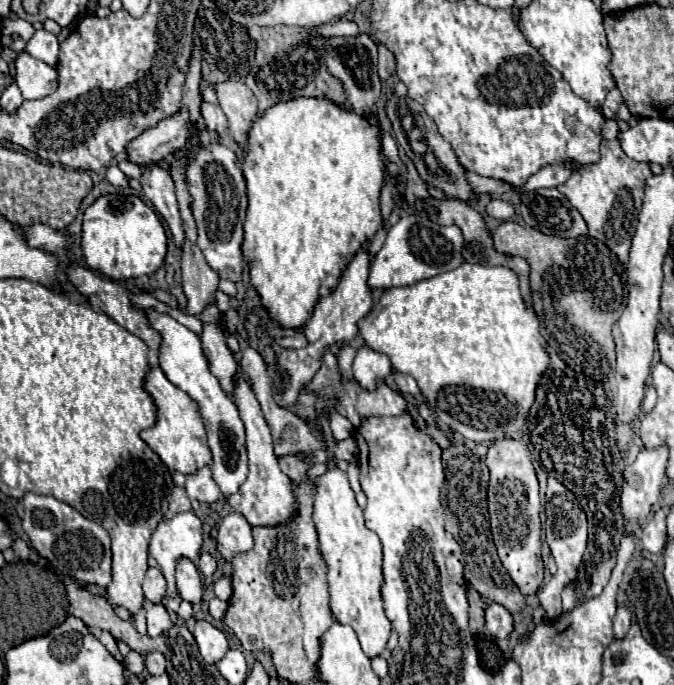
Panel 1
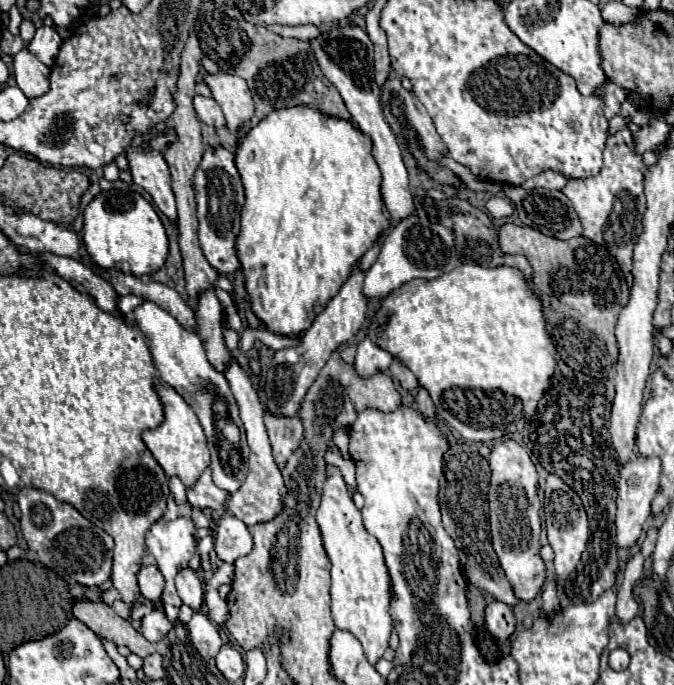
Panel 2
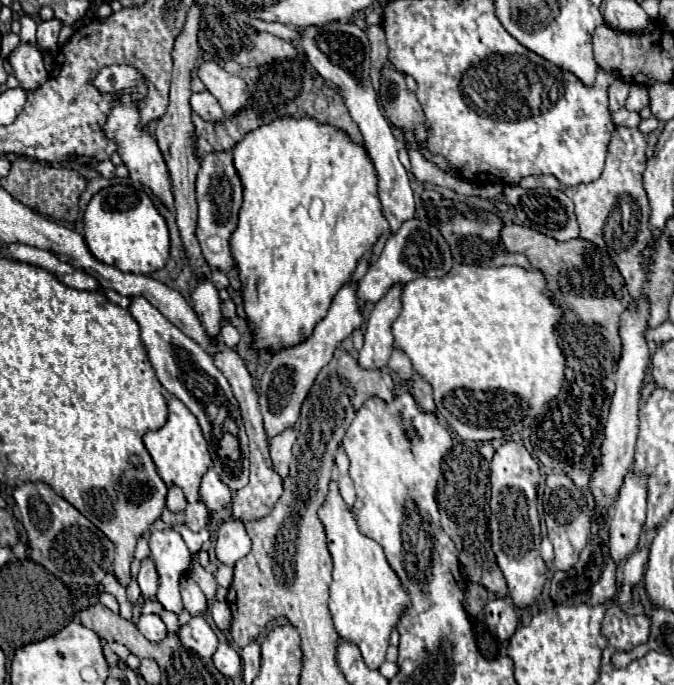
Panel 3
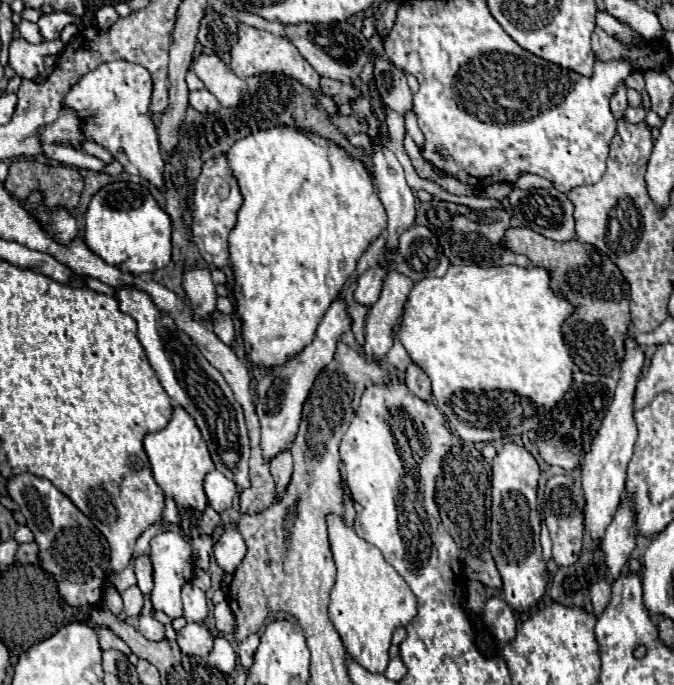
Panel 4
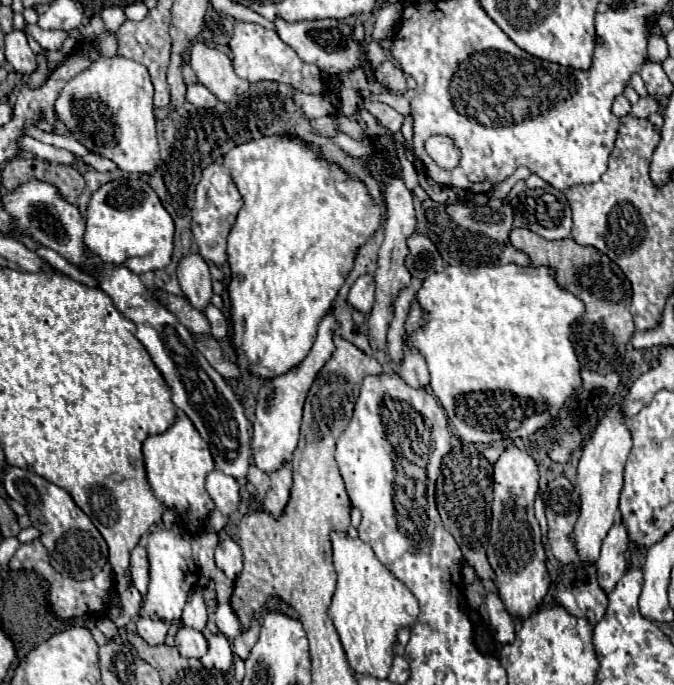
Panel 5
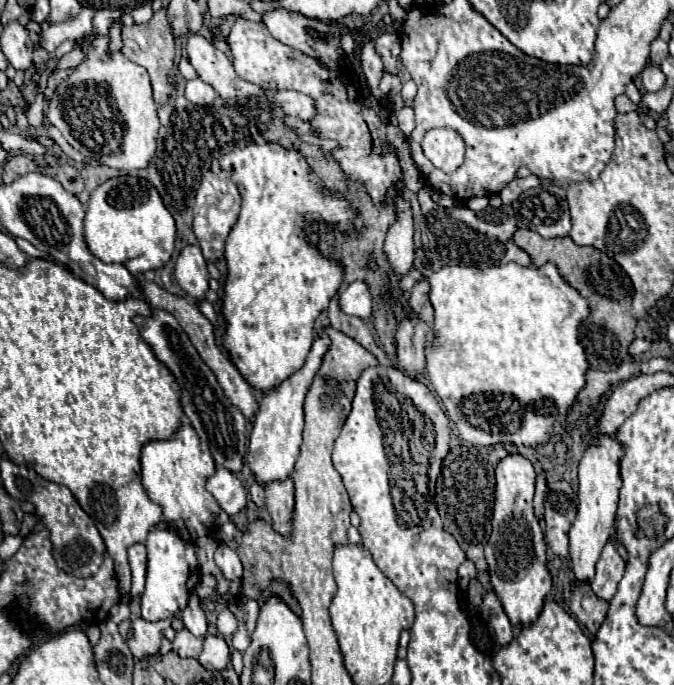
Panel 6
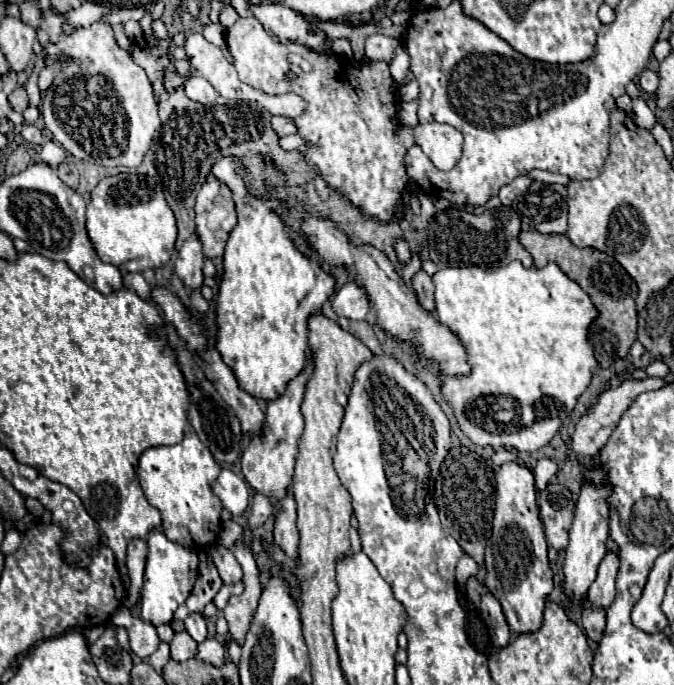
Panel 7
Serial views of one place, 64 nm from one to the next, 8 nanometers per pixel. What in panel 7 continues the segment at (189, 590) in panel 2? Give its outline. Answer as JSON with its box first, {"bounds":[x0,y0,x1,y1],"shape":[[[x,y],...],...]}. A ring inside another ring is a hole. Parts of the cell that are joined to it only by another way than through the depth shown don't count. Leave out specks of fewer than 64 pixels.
{"bounds":[184,612,206,642],"shape":[[[198,612],[190,614],[190,616],[184,620],[184,624],[186,624],[186,632],[188,632],[196,642],[204,642],[204,640],[206,640],[206,622],[204,622],[204,616],[202,616],[202,614],[198,614]]]}

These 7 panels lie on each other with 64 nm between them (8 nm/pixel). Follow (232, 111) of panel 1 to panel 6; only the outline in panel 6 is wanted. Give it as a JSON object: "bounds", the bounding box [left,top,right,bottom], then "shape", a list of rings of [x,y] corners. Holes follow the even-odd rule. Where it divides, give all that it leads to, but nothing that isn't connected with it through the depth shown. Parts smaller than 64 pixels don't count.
{"bounds":[186,34,260,98],"shape":[[[192,34],[188,38],[186,46],[190,64],[198,72],[198,78],[210,84],[220,98],[236,98],[236,96],[254,96],[260,94],[260,88],[256,88],[250,82],[244,82],[234,72],[232,62],[226,58],[224,52],[214,48],[210,40],[206,40],[200,34]]]}

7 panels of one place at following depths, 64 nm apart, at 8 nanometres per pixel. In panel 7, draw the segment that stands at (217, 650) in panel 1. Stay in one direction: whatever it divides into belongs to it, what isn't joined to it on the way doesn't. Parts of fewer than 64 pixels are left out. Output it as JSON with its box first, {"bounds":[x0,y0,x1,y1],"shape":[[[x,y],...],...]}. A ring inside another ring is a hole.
{"bounds":[170,632,198,662],"shape":[[[178,632],[178,634],[174,634],[174,638],[170,642],[170,656],[172,656],[172,660],[182,662],[188,658],[194,658],[196,648],[198,648],[198,642],[188,632]]]}

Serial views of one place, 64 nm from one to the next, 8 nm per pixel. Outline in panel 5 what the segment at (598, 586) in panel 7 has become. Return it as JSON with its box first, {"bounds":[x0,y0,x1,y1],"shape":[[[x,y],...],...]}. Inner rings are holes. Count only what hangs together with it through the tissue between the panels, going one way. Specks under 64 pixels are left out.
{"bounds":[596,520,630,592],"shape":[[[616,520],[608,536],[602,542],[602,552],[596,562],[598,582],[606,592],[610,592],[616,586],[616,582],[624,576],[624,572],[628,570],[628,562],[626,562],[628,548],[630,548],[628,530],[622,520]]]}

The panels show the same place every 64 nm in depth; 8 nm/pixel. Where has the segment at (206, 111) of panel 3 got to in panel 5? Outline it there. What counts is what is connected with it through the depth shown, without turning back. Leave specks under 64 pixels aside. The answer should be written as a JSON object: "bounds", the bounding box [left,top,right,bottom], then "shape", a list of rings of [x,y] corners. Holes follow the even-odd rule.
{"bounds":[186,84,218,108],"shape":[[[192,84],[192,86],[188,86],[186,100],[190,104],[194,104],[196,108],[212,108],[218,102],[216,96],[204,84]]]}

